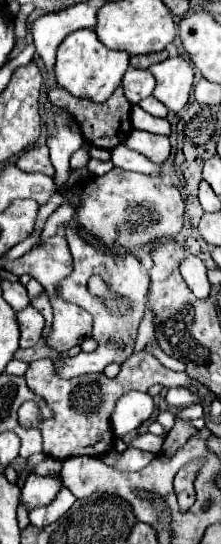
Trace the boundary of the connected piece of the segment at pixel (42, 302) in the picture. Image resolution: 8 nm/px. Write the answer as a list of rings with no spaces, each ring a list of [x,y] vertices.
[[[42,291],[36,299],[32,299],[32,307],[38,309],[44,315],[44,319],[46,319],[46,327],[44,327],[44,335],[46,335],[48,327],[50,327],[50,321],[52,321],[52,305],[48,301],[48,295]]]

